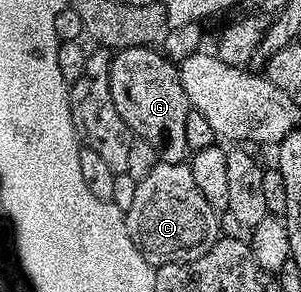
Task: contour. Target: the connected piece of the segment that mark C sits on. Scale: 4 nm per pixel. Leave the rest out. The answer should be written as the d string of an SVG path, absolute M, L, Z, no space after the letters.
M156 161L155 167L138 179L134 186L135 191L131 194L131 203L128 204L127 210L125 206L127 237L133 240L136 251L142 254L144 259L155 264L197 260L197 256L205 256L205 252L209 252L209 248L213 248L213 244L219 241L220 215L209 204L209 200L201 196L201 188L197 188L197 180L193 180L193 172L186 161Z

